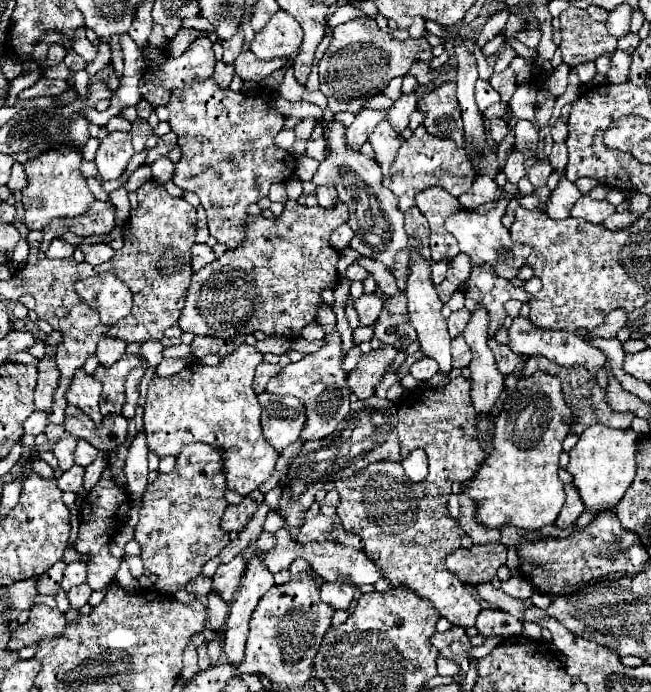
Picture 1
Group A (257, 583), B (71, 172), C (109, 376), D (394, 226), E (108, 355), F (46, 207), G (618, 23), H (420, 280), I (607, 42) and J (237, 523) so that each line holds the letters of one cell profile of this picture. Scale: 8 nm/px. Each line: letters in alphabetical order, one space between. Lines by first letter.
A
B F
C
D
E
G
H
I
J

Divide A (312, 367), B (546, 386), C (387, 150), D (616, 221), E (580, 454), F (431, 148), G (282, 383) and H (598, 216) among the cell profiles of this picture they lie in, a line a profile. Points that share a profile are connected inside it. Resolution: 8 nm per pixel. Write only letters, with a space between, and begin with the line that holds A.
A G
B
C
D
E
F
H

